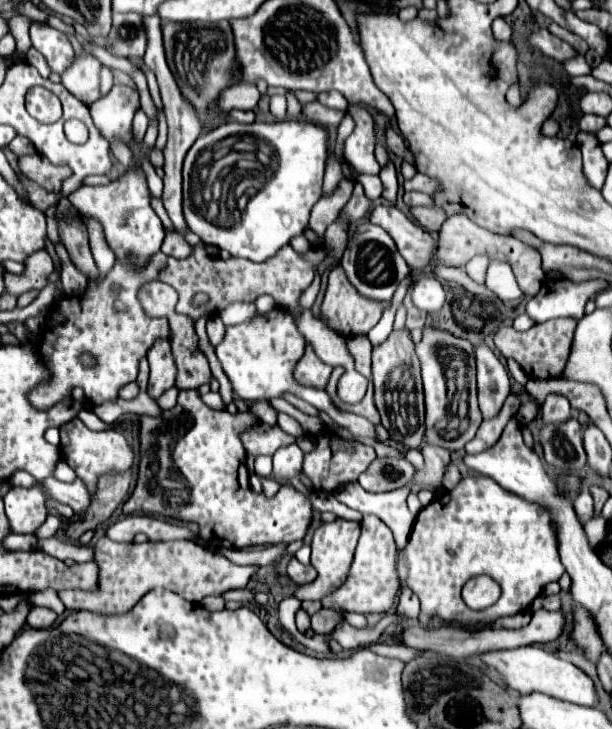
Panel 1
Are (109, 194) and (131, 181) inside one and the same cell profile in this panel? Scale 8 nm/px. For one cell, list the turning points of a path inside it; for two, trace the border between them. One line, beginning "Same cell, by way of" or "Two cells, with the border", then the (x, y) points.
Same cell, by way of (123, 183)

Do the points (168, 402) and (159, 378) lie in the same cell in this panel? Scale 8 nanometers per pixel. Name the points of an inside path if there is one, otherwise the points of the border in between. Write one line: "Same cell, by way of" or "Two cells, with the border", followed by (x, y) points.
Two cells, with the border (156, 401), (162, 394), (164, 394), (164, 392), (166, 392), (166, 390), (175, 387)

